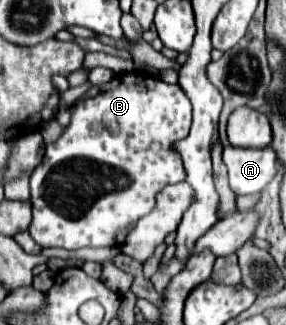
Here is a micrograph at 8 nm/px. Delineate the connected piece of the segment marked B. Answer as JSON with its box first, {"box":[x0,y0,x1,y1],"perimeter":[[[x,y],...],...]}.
{"box":[29,71,191,249],"perimeter":[[[137,71],[131,73],[119,73],[115,75],[109,83],[99,85],[99,87],[91,87],[83,97],[79,97],[75,101],[75,105],[71,107],[71,123],[65,127],[65,131],[61,133],[61,137],[53,143],[47,145],[45,149],[45,157],[43,161],[37,165],[37,169],[31,175],[31,205],[33,205],[33,221],[29,225],[29,233],[31,237],[41,245],[41,247],[63,247],[63,249],[81,249],[81,247],[119,247],[127,233],[131,231],[131,227],[137,223],[139,217],[147,215],[147,211],[151,211],[151,207],[155,205],[155,193],[161,191],[165,185],[173,185],[173,183],[181,183],[185,179],[185,169],[183,169],[183,161],[181,155],[175,151],[175,143],[179,139],[183,139],[189,133],[191,127],[191,103],[187,99],[187,95],[183,93],[183,89],[179,85],[169,85],[161,79],[155,77],[143,77],[143,75],[135,75]]]}

